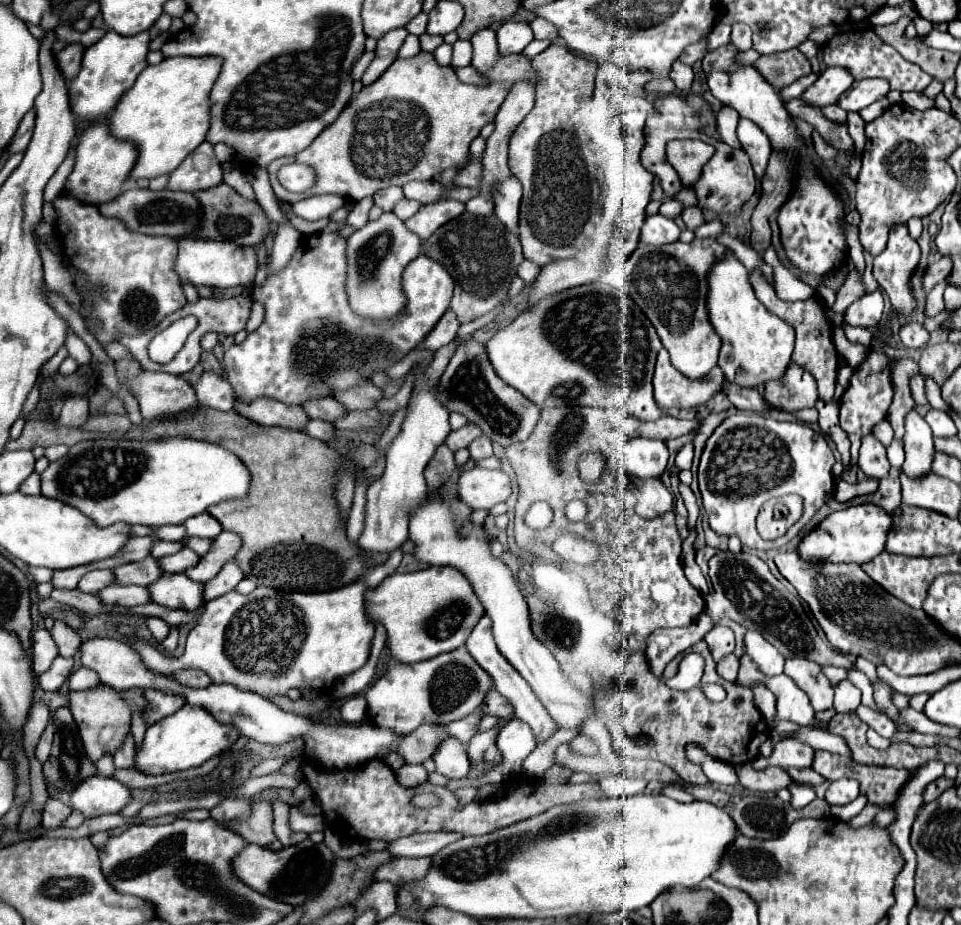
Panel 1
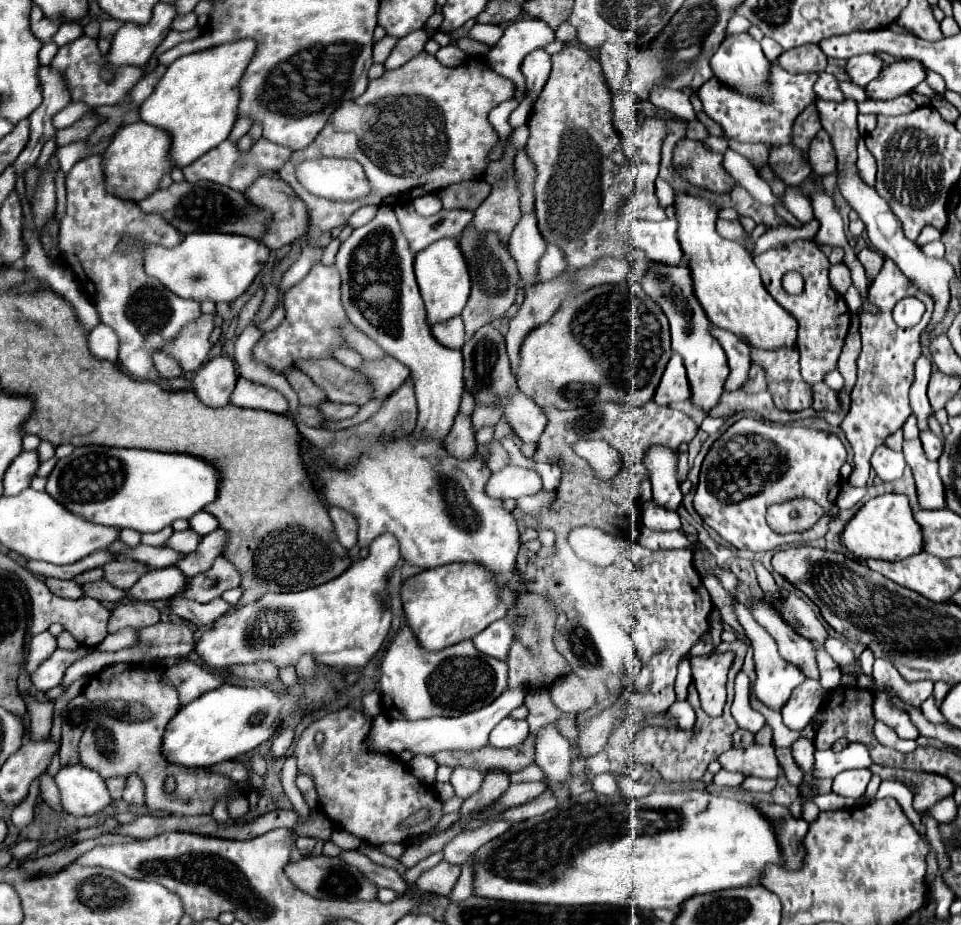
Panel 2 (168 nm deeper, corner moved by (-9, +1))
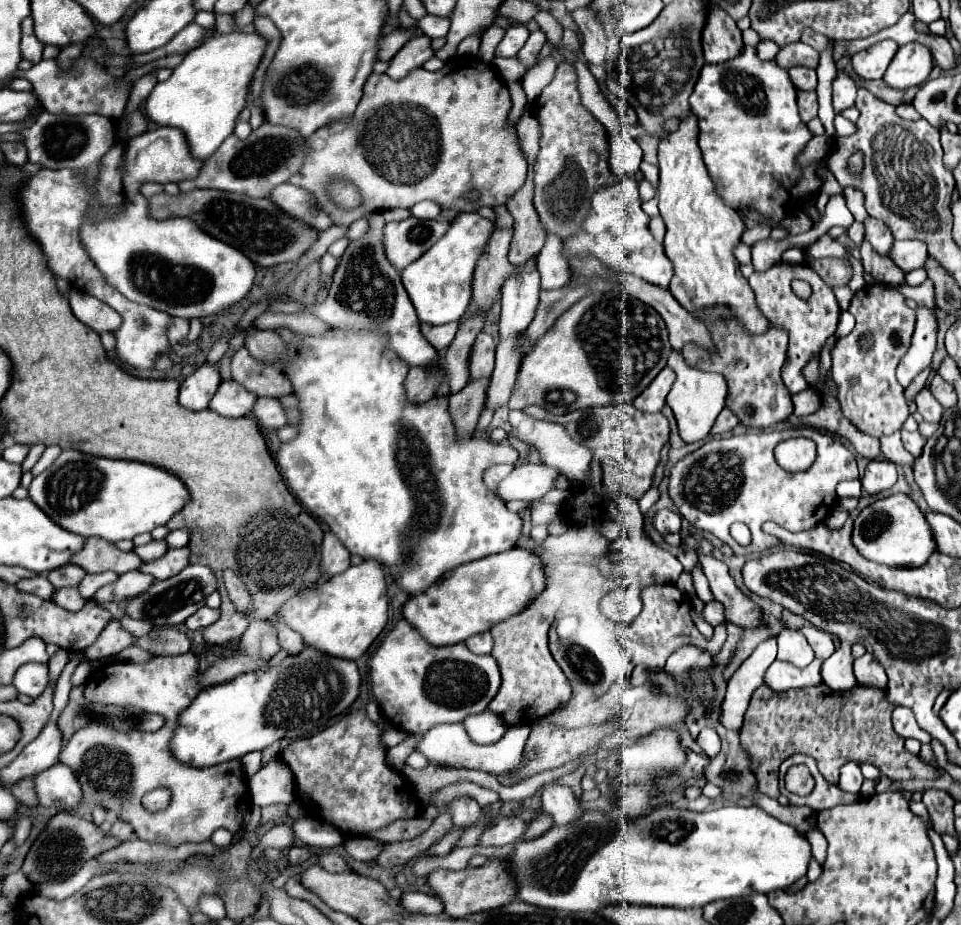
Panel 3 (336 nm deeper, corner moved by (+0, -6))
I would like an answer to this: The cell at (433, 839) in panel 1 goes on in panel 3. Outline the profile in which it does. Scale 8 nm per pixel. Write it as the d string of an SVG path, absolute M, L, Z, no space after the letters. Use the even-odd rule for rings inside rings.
M501 817L495 825L489 825L481 839L479 845L507 845L507 843L515 843L523 837L527 829L527 823L519 817Z

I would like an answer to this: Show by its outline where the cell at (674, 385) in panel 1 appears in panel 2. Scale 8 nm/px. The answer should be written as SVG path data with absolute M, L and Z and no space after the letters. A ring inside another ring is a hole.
M674 354L664 370L660 386L656 388L654 402L660 406L666 406L666 404L684 402L684 400L690 400L690 384L686 378L686 368L682 364L682 358Z

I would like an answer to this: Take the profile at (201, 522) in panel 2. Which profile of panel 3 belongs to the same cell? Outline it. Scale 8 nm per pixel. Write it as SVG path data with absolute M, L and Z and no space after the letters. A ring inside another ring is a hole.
M177 529L177 531L171 531L167 537L165 537L165 543L167 547L185 547L189 543L189 531L187 529Z

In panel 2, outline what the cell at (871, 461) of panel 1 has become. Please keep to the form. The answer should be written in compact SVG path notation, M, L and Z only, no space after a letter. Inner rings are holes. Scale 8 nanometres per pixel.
M880 444L872 454L872 468L880 480L894 482L902 476L906 462L904 462L902 452L896 452L896 450L888 448L886 444Z

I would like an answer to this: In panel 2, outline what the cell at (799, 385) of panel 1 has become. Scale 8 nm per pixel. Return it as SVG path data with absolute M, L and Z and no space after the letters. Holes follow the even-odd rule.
M780 348L778 352L752 350L752 360L766 370L768 390L780 410L806 410L812 406L812 386L806 384L798 368L798 350Z

